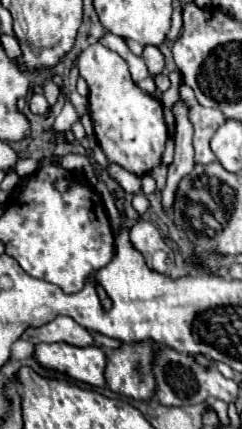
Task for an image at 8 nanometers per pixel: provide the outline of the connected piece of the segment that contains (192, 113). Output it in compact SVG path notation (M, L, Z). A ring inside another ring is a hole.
M181 83L179 87L179 97L189 109L189 119L193 123L193 147L195 147L195 163L213 163L217 157L209 149L209 141L213 133L225 123L225 115L219 109L209 109L197 103L195 93L189 85Z

